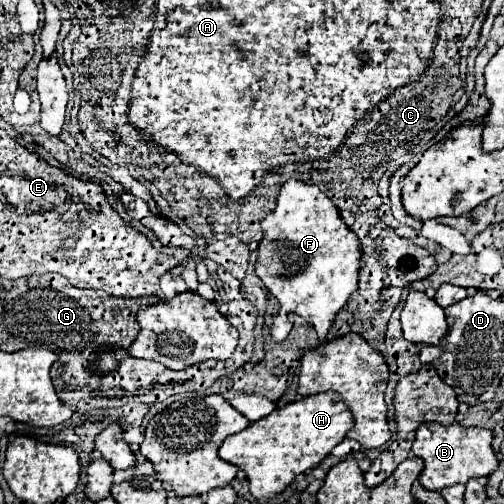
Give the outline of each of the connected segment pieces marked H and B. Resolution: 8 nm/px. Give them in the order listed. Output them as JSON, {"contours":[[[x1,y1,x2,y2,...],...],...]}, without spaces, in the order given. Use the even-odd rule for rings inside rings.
{"contours":[[[336,392,306,396,284,408,276,408,266,418,250,424,246,430,230,436,220,446,220,458,244,470,250,482,250,494,256,500,270,500,280,494,300,472,322,462,336,444,340,444,354,418]],[[436,422,422,424,416,430,416,440,412,444,414,456,424,460,424,470,420,474,420,484,426,490,442,490,454,484,466,484,470,478,482,478,498,468,498,458,492,450,492,430,486,428,464,428,458,422,442,426]]]}

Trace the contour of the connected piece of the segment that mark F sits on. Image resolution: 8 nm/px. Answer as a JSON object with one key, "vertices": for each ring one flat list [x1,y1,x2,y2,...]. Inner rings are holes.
{"vertices":[[286,180,280,186,280,194,276,200,276,208,262,220,264,238,258,244,258,258,256,258,256,274,268,288,272,296,280,302,280,310,300,314,306,318,314,328,320,340,324,340,328,328,332,326,336,314,348,302,348,298,358,290,358,272,362,266,362,246,358,236,344,224,340,218,340,210,334,202,322,194,316,186,300,182,300,180]]}

